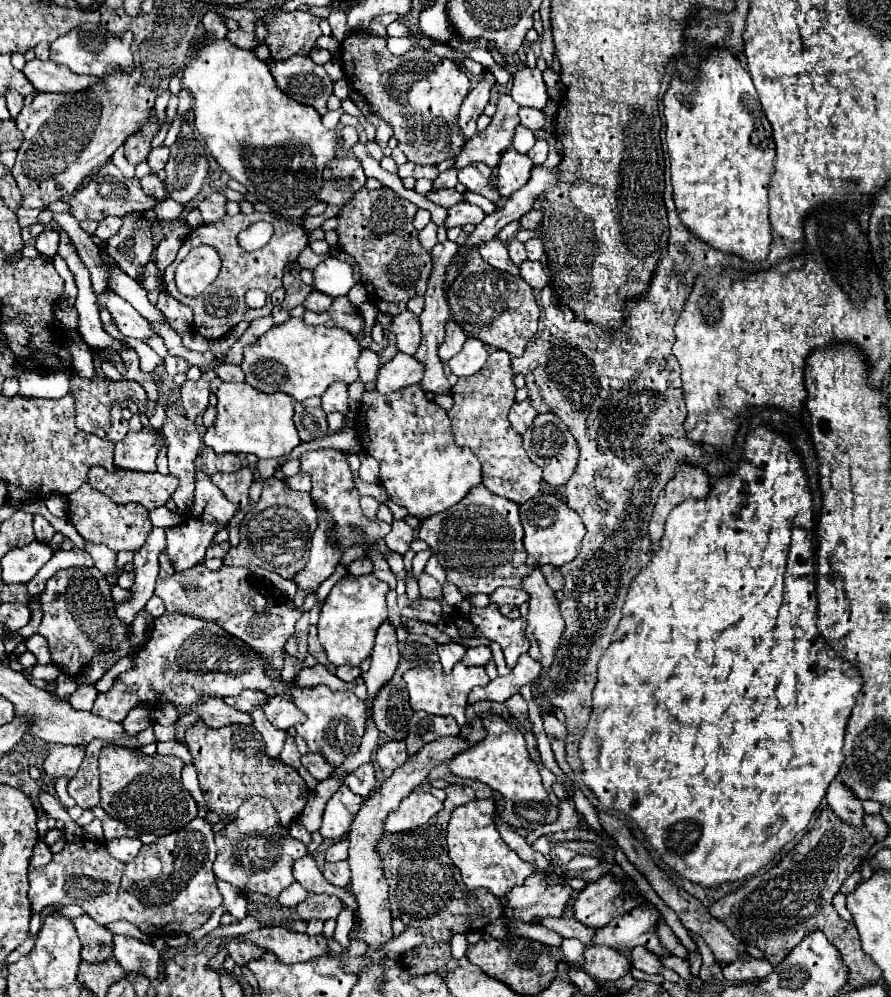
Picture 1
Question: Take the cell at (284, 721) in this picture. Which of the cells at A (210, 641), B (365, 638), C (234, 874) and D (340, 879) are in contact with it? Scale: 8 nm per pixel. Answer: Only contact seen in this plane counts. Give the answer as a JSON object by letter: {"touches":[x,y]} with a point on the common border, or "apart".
{"A":{"touches":[281,695]},"B":"apart","C":"apart","D":"apart"}

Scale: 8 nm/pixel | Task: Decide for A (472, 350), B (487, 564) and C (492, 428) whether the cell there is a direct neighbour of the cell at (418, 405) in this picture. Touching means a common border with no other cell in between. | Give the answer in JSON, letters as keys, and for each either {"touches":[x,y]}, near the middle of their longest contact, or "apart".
{"A":"apart","B":{"touches":[453,505]},"C":{"touches":[464,446]}}

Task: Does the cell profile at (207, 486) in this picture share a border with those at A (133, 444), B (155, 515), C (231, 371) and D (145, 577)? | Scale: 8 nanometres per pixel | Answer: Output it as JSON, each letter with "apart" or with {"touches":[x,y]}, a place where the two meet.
{"A":"apart","B":{"touches":[179,524]},"C":"apart","D":{"touches":[166,538]}}

